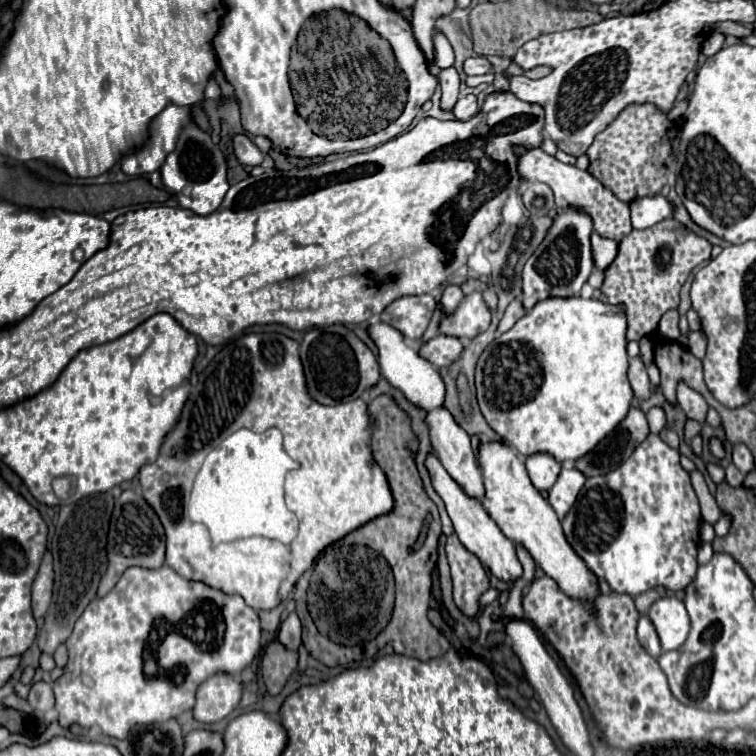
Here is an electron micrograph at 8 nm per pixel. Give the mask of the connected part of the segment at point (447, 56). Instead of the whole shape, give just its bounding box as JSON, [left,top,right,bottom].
[433,29,453,69]

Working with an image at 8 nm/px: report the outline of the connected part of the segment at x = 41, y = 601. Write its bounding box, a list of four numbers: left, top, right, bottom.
[31,551,53,619]

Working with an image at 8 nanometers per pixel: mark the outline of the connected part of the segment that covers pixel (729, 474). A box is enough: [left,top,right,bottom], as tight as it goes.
[725,463,745,487]

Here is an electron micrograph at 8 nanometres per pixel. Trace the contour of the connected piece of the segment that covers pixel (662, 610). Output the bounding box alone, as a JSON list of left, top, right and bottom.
[647,597,689,651]

